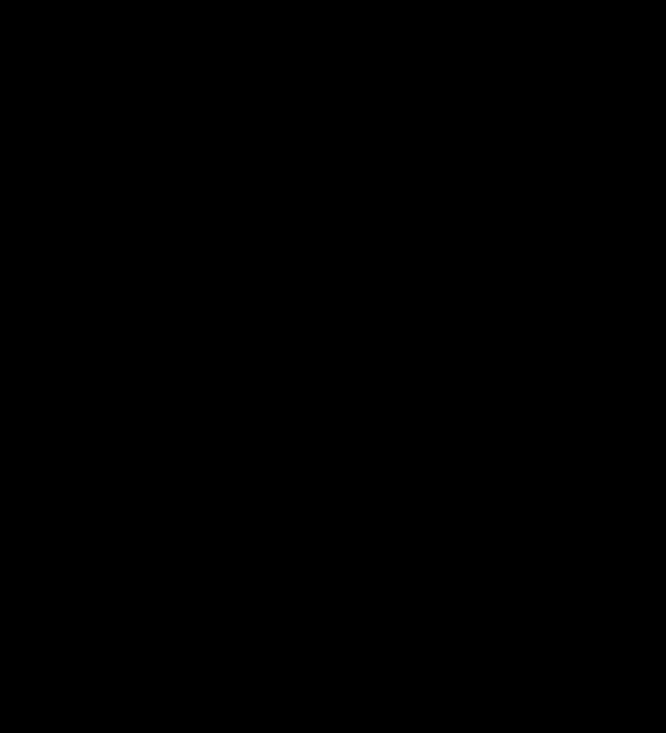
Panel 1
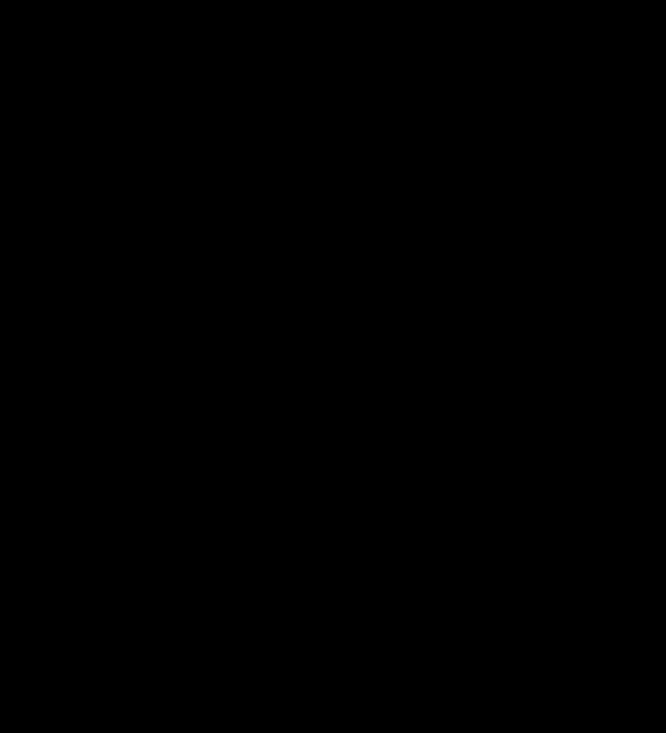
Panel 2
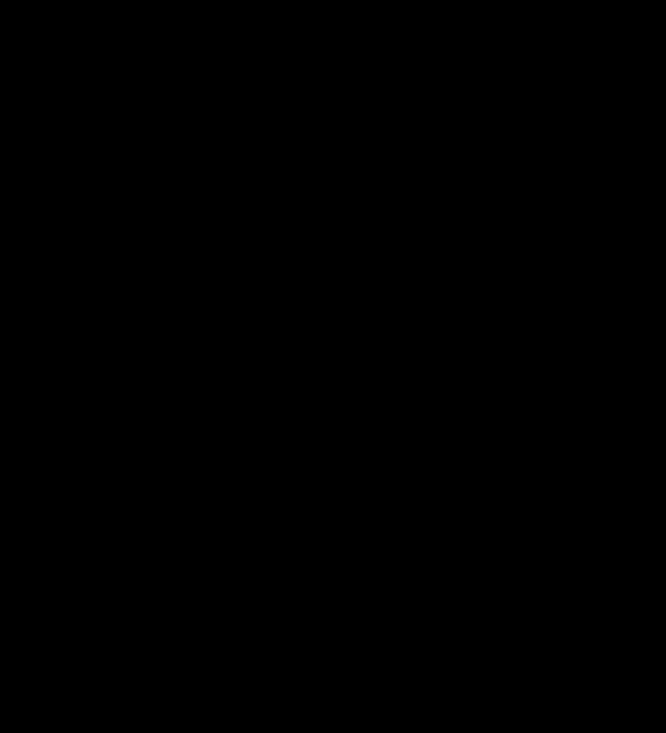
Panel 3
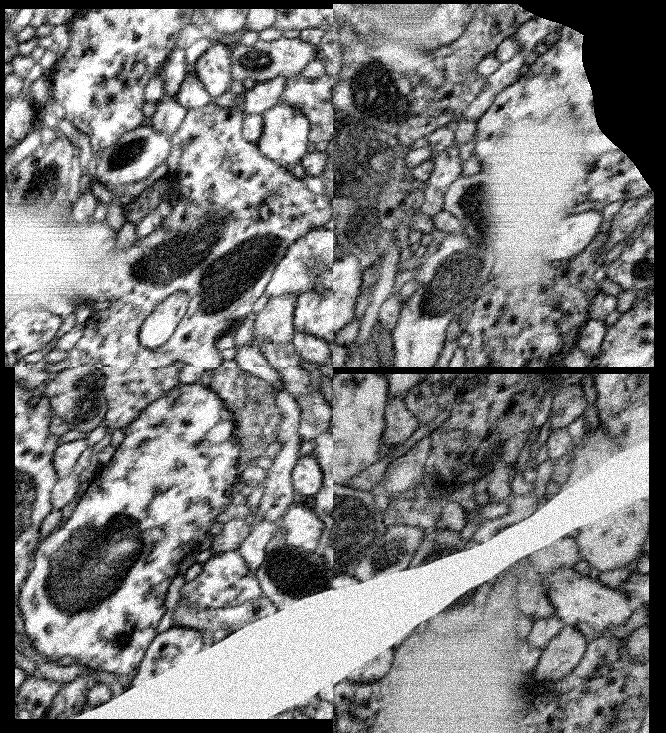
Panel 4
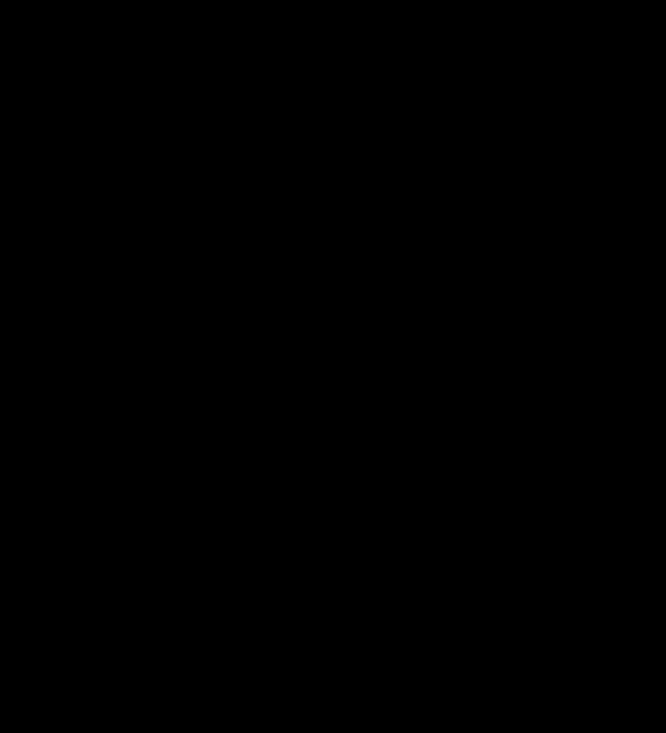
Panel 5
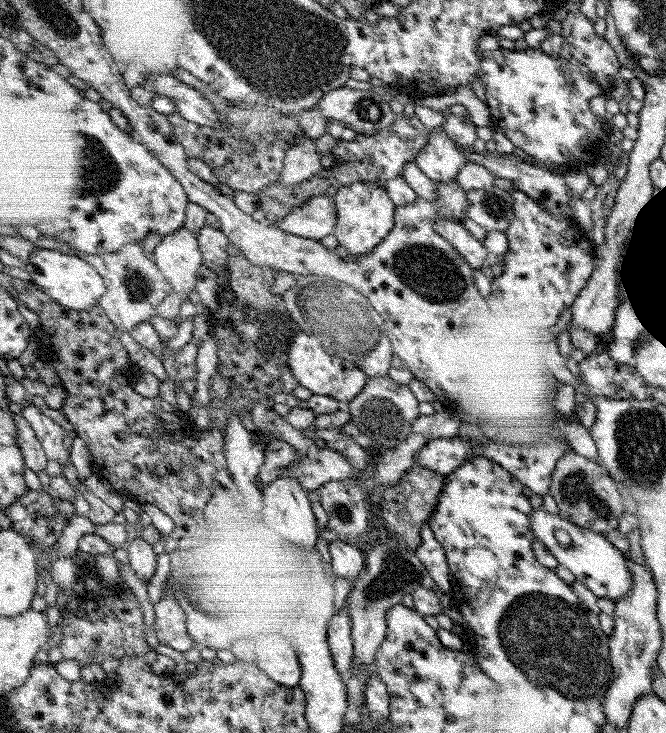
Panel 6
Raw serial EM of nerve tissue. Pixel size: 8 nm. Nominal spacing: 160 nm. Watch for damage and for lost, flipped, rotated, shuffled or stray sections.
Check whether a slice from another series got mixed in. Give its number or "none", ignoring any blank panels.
none

